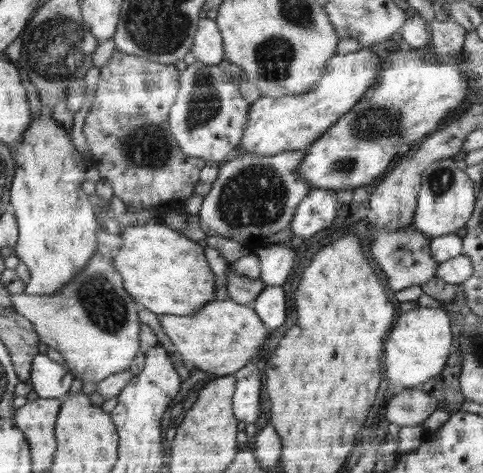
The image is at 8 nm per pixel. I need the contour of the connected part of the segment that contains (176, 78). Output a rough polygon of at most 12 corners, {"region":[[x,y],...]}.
{"region":[[118,50],[83,127],[128,210],[186,201],[175,65]]}

